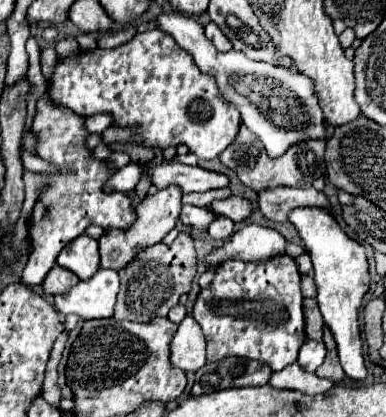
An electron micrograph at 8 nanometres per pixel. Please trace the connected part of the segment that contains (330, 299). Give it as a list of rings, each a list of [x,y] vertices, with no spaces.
[[[294,208],[288,214],[288,220],[298,230],[310,258],[314,264],[314,280],[318,286],[316,302],[324,316],[324,324],[332,330],[334,340],[338,344],[340,364],[346,372],[346,376],[362,380],[366,376],[364,356],[362,356],[362,340],[360,340],[360,328],[358,328],[358,310],[362,304],[364,294],[370,286],[368,276],[368,260],[364,248],[348,238],[338,222],[328,214],[326,208]]]

